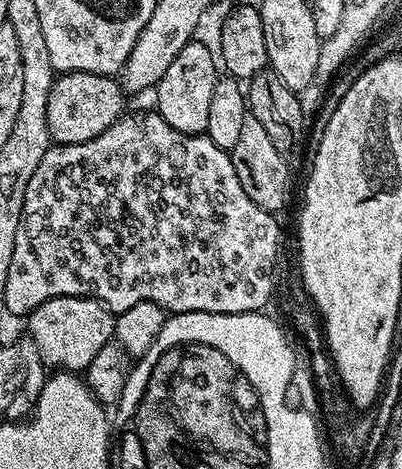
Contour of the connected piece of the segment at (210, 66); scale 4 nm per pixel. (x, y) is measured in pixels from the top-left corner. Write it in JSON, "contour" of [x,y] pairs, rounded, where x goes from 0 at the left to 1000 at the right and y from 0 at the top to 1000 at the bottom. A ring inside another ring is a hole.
{"contour":[[[485,83],[473,85],[435,117],[420,147],[381,192],[386,235],[420,269],[470,288],[502,288],[510,281],[517,237],[525,235],[525,207],[545,168],[540,145],[545,154],[537,122]]]}

